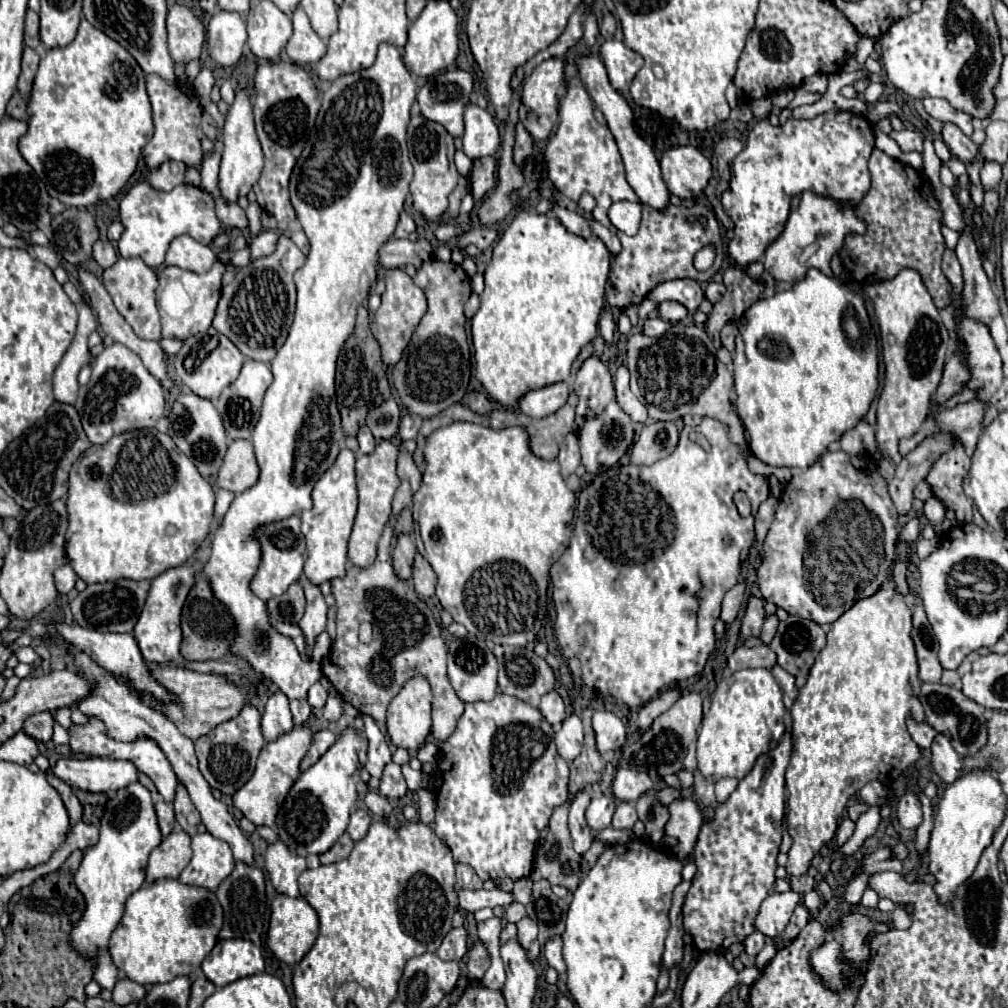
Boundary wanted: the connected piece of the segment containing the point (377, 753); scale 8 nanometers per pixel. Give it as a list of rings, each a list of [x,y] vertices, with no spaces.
[[[365,716],[365,736],[369,738],[369,750],[367,750],[369,758],[367,758],[365,770],[373,778],[381,778],[383,768],[391,762],[391,752],[389,752],[389,746],[385,742],[385,736],[381,734],[381,730],[377,728],[377,724],[371,716]]]

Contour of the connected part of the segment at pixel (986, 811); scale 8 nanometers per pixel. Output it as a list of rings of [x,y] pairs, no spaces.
[[[991,770],[967,772],[947,786],[935,814],[935,826],[927,846],[929,874],[935,876],[933,890],[939,902],[951,904],[955,900],[955,890],[973,874],[983,850],[991,844],[993,834],[1005,818],[1005,800],[1007,796]]]

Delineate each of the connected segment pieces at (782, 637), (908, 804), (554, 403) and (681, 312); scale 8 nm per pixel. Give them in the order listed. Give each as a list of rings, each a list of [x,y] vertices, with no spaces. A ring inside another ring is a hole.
[[[789,616],[785,622],[779,622],[777,634],[771,642],[777,664],[793,676],[807,676],[823,646],[823,628],[799,616]]]
[[[907,790],[897,800],[897,818],[903,828],[917,828],[923,822],[923,808],[919,796],[913,790]]]
[[[559,382],[553,386],[545,386],[541,390],[531,390],[519,400],[519,408],[523,414],[531,418],[545,418],[547,414],[555,414],[563,402],[569,398],[569,384]]]
[[[669,300],[669,302],[659,304],[659,314],[661,314],[661,318],[665,318],[669,322],[677,322],[677,320],[683,320],[687,316],[687,308],[679,302]]]

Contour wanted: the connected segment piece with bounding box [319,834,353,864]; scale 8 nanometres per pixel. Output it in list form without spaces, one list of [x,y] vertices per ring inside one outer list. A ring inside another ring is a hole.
[[[343,834],[343,836],[333,844],[331,850],[327,850],[327,852],[323,852],[323,854],[319,856],[319,862],[321,862],[321,864],[333,864],[333,862],[337,862],[337,860],[347,858],[351,850],[353,850],[351,838],[349,838],[349,834]]]

